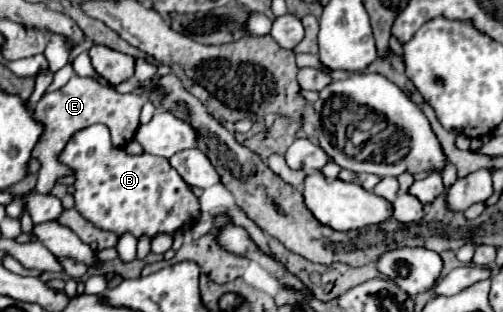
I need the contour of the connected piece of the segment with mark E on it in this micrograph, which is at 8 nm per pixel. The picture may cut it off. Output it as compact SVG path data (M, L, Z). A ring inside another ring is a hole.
M70 79L62 89L44 93L32 113L32 117L36 117L40 125L44 125L44 137L40 137L40 145L36 145L36 149L32 151L32 155L42 163L42 169L38 171L36 191L48 195L58 177L72 173L66 165L56 159L56 155L64 149L64 145L76 131L94 123L104 123L110 129L112 143L116 147L124 147L126 143L130 143L136 127L140 125L138 119L144 103L144 98L135 93L119 93L111 87L96 83L94 79Z

